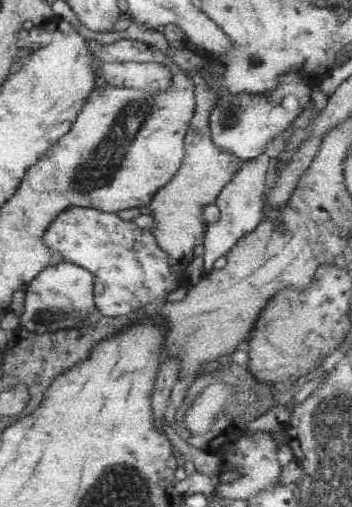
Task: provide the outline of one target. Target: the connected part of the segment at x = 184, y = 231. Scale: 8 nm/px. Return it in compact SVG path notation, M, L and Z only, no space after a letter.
M198 74L191 76L194 82L195 112L190 120L190 128L183 136L185 151L179 170L172 175L164 187L161 187L150 204L140 207L142 215L147 215L154 220L151 228L152 236L156 244L170 261L171 270L177 277L182 278L182 272L196 257L193 255L197 246L203 246L203 240L207 236L207 222L202 216L203 208L213 204L222 189L232 175L241 167L241 159L216 148L214 141L210 139L209 121L210 114L217 105L217 97L209 90L203 77Z

